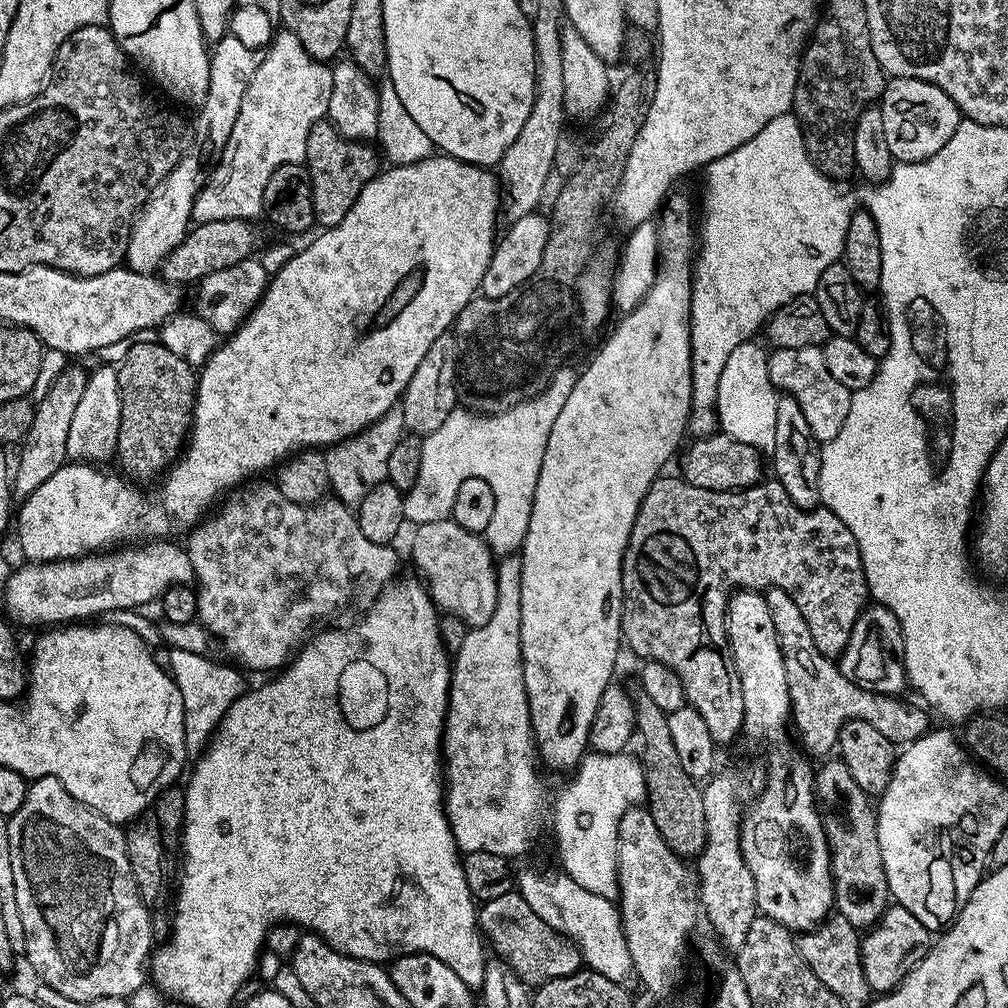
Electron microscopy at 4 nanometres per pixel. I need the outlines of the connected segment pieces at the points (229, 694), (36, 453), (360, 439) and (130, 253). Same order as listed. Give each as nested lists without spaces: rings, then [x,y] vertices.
[[[178,648],[171,649],[167,653],[166,668],[170,673],[173,682],[178,686],[178,694],[182,694],[182,706],[184,707],[184,747],[189,753],[196,754],[207,745],[212,739],[212,733],[222,722],[222,718],[226,714],[226,710],[230,710],[230,706],[245,691],[246,685],[244,680],[235,672],[235,667],[227,668],[224,664],[219,664],[216,660],[211,660],[208,654],[190,654],[190,650],[180,650]]]
[[[68,368],[56,376],[56,381],[44,392],[44,397],[36,404],[34,426],[30,426],[30,434],[19,445],[20,461],[15,461],[14,475],[10,483],[15,495],[27,498],[31,492],[38,490],[54,470],[58,470],[68,460],[66,450],[66,434],[70,434],[70,422],[74,419],[74,409],[78,406],[78,398],[82,398],[82,390],[86,390],[89,373],[80,368]]]
[[[397,406],[382,414],[378,422],[363,428],[357,436],[351,436],[348,440],[341,440],[339,444],[331,445],[324,452],[331,495],[343,504],[358,506],[374,486],[387,481],[390,454],[394,446],[398,446],[400,437],[405,435],[405,432],[403,410]]]
[[[186,154],[166,174],[166,178],[160,183],[159,188],[153,191],[148,201],[140,207],[136,213],[136,219],[132,221],[132,227],[128,229],[128,249],[124,252],[124,260],[127,267],[135,272],[155,273],[161,262],[182,242],[182,238],[190,230],[193,223],[192,206],[196,201],[196,195],[204,187],[206,179],[206,167],[198,157]]]

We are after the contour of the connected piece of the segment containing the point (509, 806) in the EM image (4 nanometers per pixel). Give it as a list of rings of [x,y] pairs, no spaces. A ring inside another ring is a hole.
[[[563,367],[558,369],[551,380],[548,381],[546,390],[539,392],[534,398],[522,402],[505,412],[494,412],[491,414],[473,414],[468,410],[455,410],[449,414],[445,422],[438,430],[423,437],[422,462],[418,466],[418,478],[416,484],[410,491],[404,493],[404,518],[409,525],[419,526],[426,522],[438,522],[451,517],[454,494],[458,494],[458,486],[466,482],[466,478],[482,478],[482,482],[490,485],[490,490],[494,490],[494,518],[490,529],[490,547],[497,557],[512,556],[502,559],[496,566],[496,585],[498,586],[498,598],[494,602],[494,614],[482,626],[471,629],[466,634],[466,639],[462,643],[462,648],[458,650],[452,665],[452,681],[448,691],[448,713],[444,719],[444,739],[442,741],[442,780],[446,785],[444,790],[444,813],[448,815],[448,825],[452,831],[452,837],[457,849],[461,853],[473,852],[474,850],[487,850],[489,854],[498,854],[515,858],[527,850],[532,839],[536,836],[536,830],[540,826],[540,811],[544,808],[544,784],[540,781],[540,772],[536,769],[538,765],[538,753],[536,750],[536,739],[532,736],[532,723],[530,722],[530,706],[526,698],[526,686],[524,685],[524,671],[522,670],[522,646],[520,645],[520,626],[522,624],[522,606],[520,605],[520,562],[514,553],[524,547],[526,530],[530,526],[530,514],[534,506],[534,490],[538,486],[538,470],[542,470],[542,454],[546,454],[546,442],[550,439],[550,430],[561,412],[562,406],[566,406],[568,389],[570,387],[569,369]]]

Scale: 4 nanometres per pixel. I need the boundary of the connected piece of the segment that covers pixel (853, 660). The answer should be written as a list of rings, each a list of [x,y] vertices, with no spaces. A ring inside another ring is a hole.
[[[883,604],[865,607],[859,622],[850,634],[850,642],[838,657],[840,673],[860,688],[878,694],[900,696],[906,688],[904,674],[904,639],[898,618]]]

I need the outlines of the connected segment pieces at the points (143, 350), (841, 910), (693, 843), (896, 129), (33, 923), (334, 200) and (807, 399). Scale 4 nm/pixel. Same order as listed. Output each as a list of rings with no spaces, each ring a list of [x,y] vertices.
[[[139,340],[132,342],[137,344],[127,345],[128,353],[118,364],[120,425],[114,453],[115,459],[120,459],[125,468],[123,471],[136,482],[152,480],[156,475],[157,479],[179,457],[186,443],[186,433],[192,425],[197,377],[191,365],[161,342]]]
[[[828,758],[821,764],[824,765],[815,769],[814,783],[816,802],[830,850],[832,885],[836,895],[834,908],[839,916],[850,922],[850,926],[867,930],[880,921],[890,906],[886,870],[882,866],[882,850],[878,846],[874,804],[862,786],[854,782],[854,774],[850,774],[843,760]]]
[[[636,686],[631,689],[632,701],[634,702],[634,718],[636,719],[636,730],[638,733],[638,744],[640,740],[640,752],[638,759],[644,768],[644,791],[646,793],[646,807],[648,813],[654,818],[654,826],[658,826],[658,832],[681,858],[699,857],[704,850],[704,844],[708,840],[706,834],[706,810],[704,809],[704,794],[701,785],[686,774],[682,761],[678,759],[678,749],[674,746],[674,738],[670,734],[670,722],[668,713],[658,708],[657,703],[652,702],[644,689]]]
[[[895,77],[885,87],[884,95],[878,106],[882,110],[882,122],[886,129],[886,143],[890,146],[890,154],[896,162],[914,162],[925,160],[946,142],[950,142],[950,134],[960,125],[962,113],[958,105],[938,86],[925,80]]]
[[[43,776],[31,781],[28,793],[18,806],[14,815],[8,817],[8,833],[10,834],[10,866],[14,866],[14,898],[18,898],[18,914],[22,914],[22,930],[24,931],[23,955],[28,955],[28,964],[40,975],[43,983],[50,985],[58,994],[66,994],[66,998],[75,1000],[97,1000],[98,998],[129,998],[139,987],[146,983],[146,961],[153,951],[154,933],[152,930],[153,917],[148,916],[149,905],[144,903],[138,894],[136,883],[130,870],[130,858],[126,854],[124,841],[125,829],[119,824],[112,824],[102,814],[98,814],[90,806],[78,802],[58,782],[56,776]]]
[[[327,119],[319,120],[310,130],[306,138],[306,167],[312,183],[316,224],[321,229],[338,226],[350,206],[354,206],[358,194],[362,194],[362,186],[376,177],[376,156],[368,147],[367,143],[347,140]]]
[[[823,347],[777,348],[769,355],[768,369],[772,387],[783,395],[792,396],[794,402],[802,406],[802,414],[806,414],[806,422],[810,422],[810,430],[814,430],[816,440],[827,442],[838,434],[838,430],[842,430],[842,422],[846,422],[846,414],[850,414],[852,391],[834,379],[830,370],[826,370]]]

